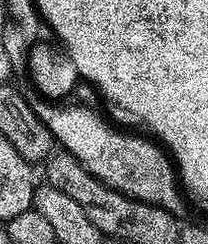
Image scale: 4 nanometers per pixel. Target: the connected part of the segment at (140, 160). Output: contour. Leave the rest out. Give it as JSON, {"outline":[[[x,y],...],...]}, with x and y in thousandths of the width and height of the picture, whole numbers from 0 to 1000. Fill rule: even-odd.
{"outline":[[[168,357],[106,361],[106,385],[139,443],[236,529],[269,590],[317,631],[346,635],[433,717],[630,816],[673,816],[793,857],[822,881],[875,885],[880,816],[861,803],[851,701],[808,623],[760,582],[721,566],[663,570],[649,553],[606,553],[601,541],[529,520],[471,471],[476,455],[433,439],[303,439],[322,430],[221,406]]]}

